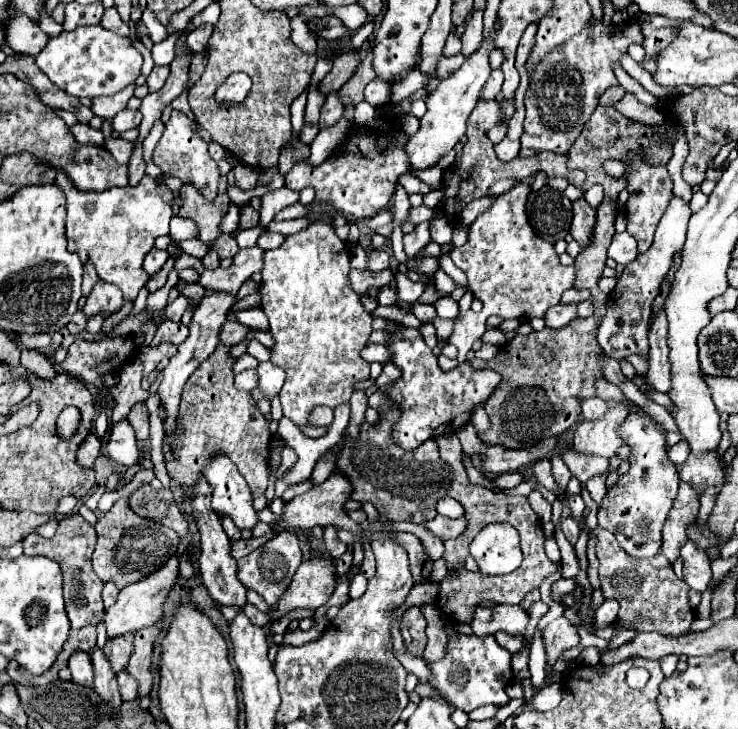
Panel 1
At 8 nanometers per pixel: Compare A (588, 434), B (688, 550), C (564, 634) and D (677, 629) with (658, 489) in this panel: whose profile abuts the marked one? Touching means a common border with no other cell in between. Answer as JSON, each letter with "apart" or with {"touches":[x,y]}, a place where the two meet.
{"A":{"touches":[619,430]},"B":"apart","C":"apart","D":{"touches":[623,548]}}

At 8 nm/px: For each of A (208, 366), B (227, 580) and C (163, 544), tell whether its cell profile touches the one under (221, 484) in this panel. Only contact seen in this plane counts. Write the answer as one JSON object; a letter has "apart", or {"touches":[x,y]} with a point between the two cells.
{"A":{"touches":[235,467]},"B":{"touches":[210,496]},"C":"apart"}

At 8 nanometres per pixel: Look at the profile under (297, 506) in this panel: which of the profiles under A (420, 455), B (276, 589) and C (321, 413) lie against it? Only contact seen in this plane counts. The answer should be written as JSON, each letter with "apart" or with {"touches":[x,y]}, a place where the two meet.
{"A":{"touches":[349,480]},"B":{"touches":[286,529]},"C":"apart"}

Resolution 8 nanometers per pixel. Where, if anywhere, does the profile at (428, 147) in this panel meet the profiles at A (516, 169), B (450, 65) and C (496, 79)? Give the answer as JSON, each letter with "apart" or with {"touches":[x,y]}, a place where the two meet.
{"A":{"touches":[472,109]},"B":{"touches":[456,69]},"C":{"touches":[485,83]}}

